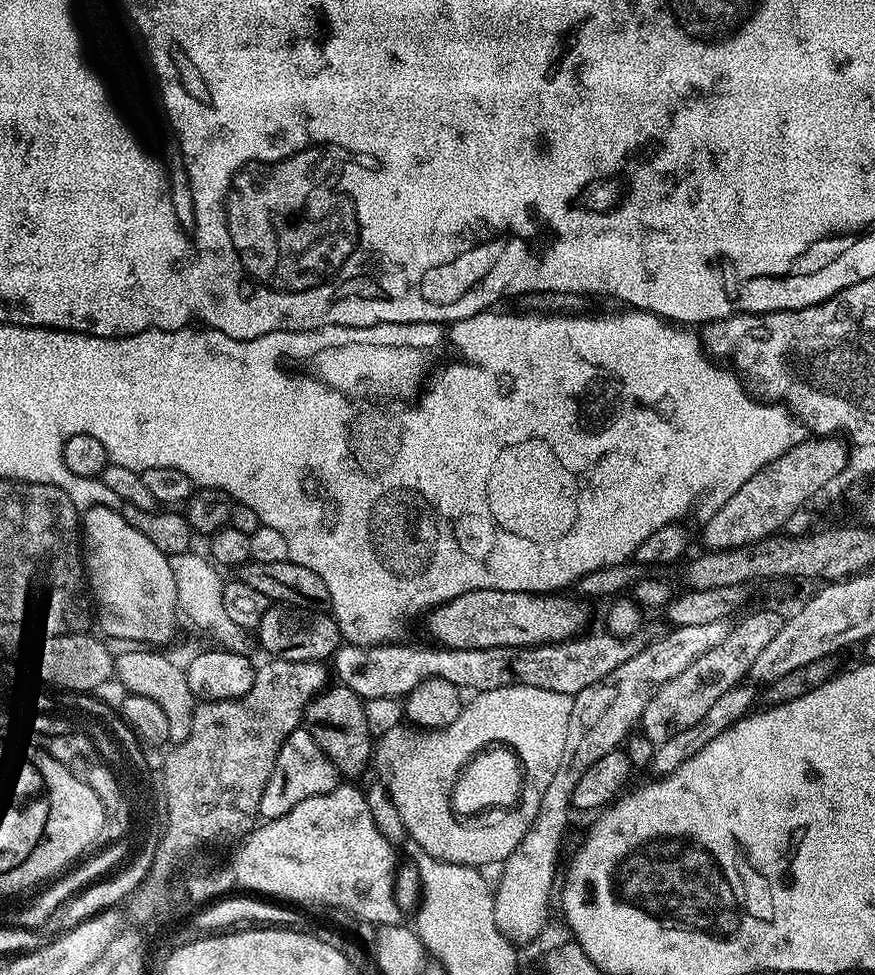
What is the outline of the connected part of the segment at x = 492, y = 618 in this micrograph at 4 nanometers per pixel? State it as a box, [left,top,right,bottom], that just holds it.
[427,590,588,650]

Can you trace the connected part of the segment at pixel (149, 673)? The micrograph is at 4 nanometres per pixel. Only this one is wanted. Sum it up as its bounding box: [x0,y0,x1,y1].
[114,650,197,745]

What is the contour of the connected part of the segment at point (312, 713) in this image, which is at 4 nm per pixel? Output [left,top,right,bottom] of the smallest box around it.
[305,684,374,778]

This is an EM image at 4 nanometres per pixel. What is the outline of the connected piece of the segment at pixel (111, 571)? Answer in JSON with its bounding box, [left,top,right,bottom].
[82,505,178,646]

